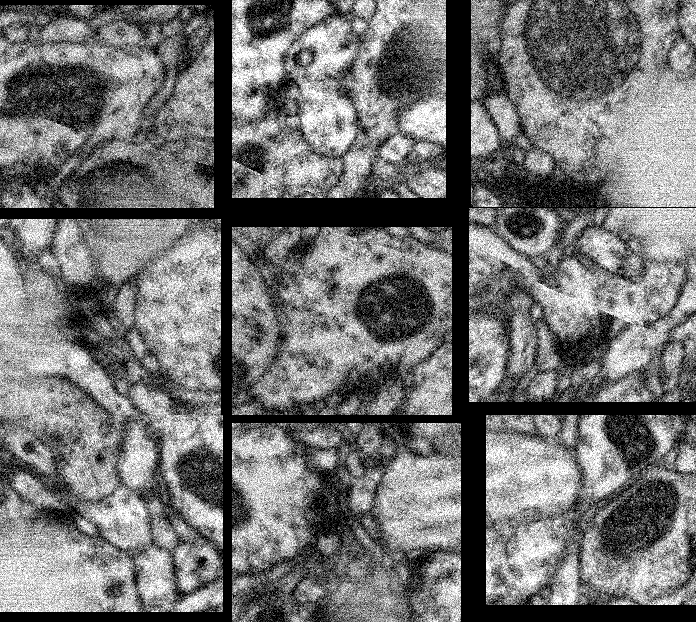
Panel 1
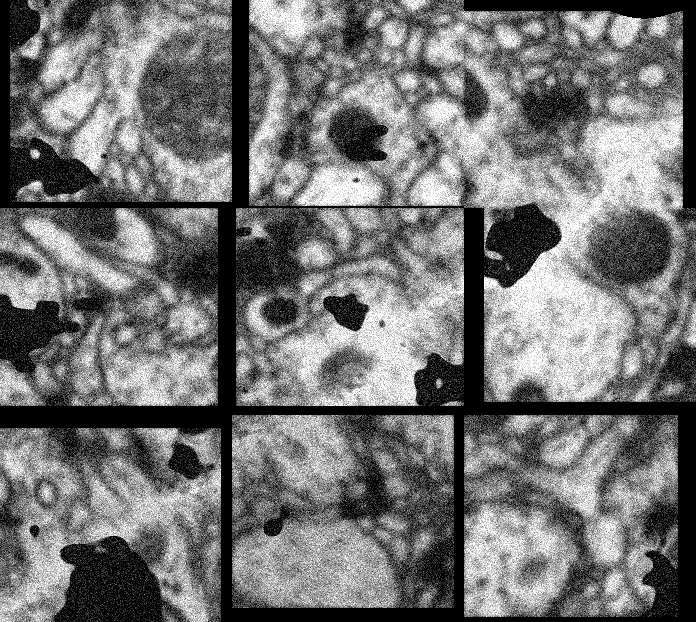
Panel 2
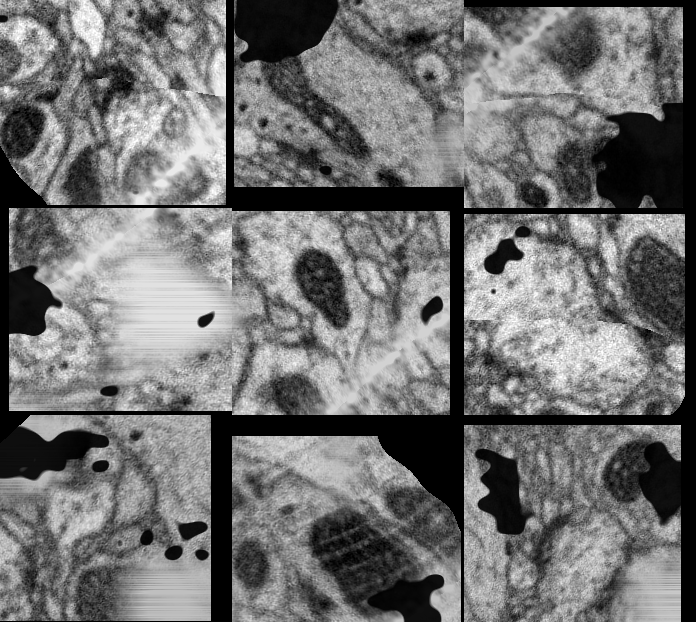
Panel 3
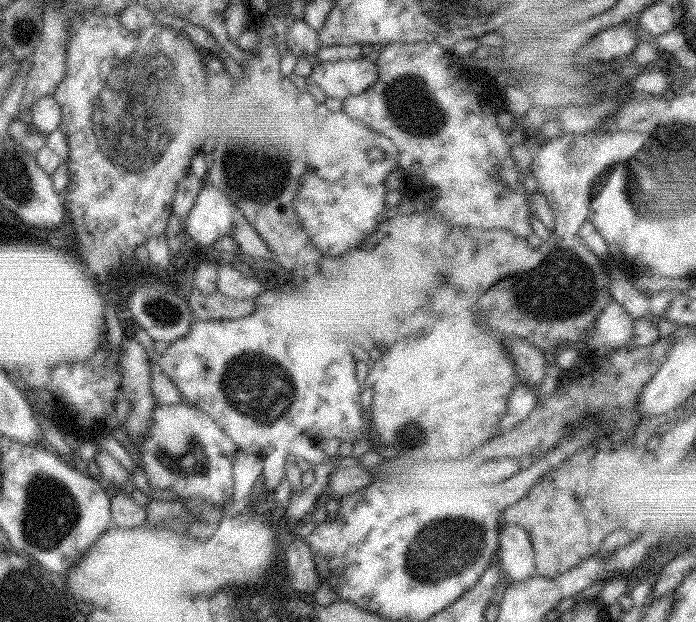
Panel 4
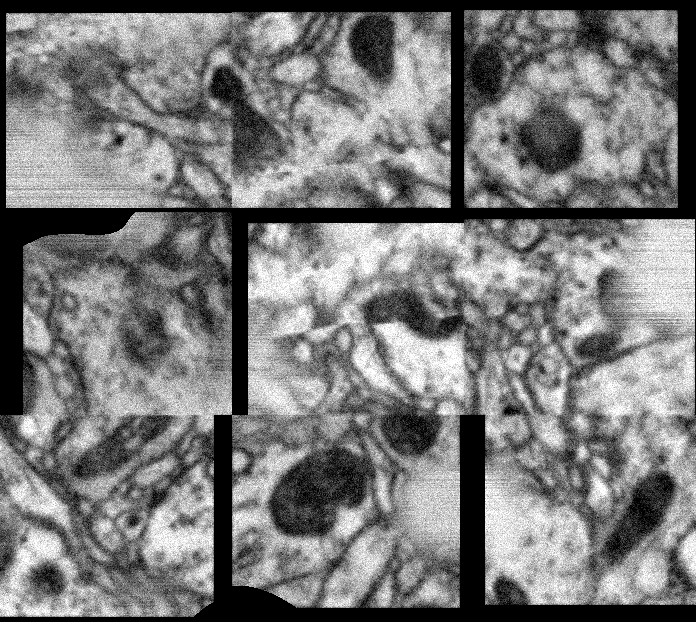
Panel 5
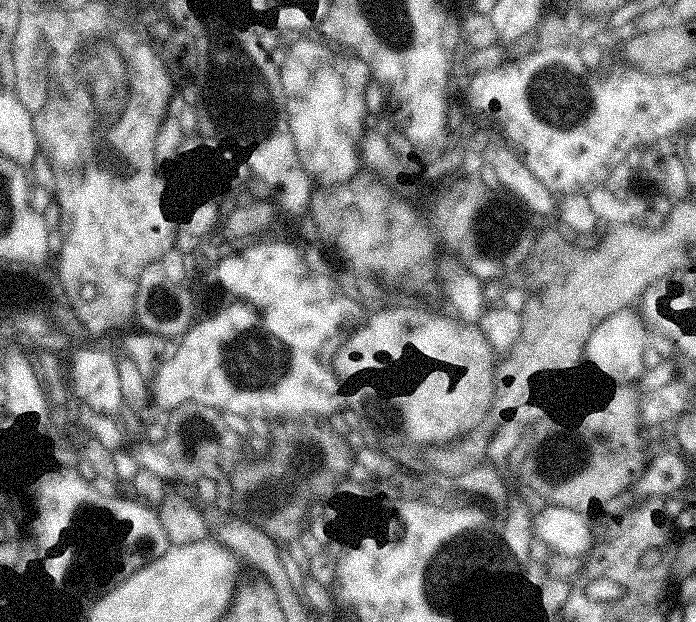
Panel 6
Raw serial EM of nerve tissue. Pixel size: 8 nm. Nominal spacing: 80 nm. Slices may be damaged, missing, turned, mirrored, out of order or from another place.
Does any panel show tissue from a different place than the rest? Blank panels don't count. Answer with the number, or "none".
3

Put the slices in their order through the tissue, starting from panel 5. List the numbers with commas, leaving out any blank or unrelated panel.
5, 6, 4, 1, 2

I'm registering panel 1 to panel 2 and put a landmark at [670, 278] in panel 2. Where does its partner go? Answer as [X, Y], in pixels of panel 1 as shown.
[83, 236]

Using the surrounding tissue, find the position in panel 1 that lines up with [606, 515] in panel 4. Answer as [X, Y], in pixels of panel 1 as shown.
[44, 419]

